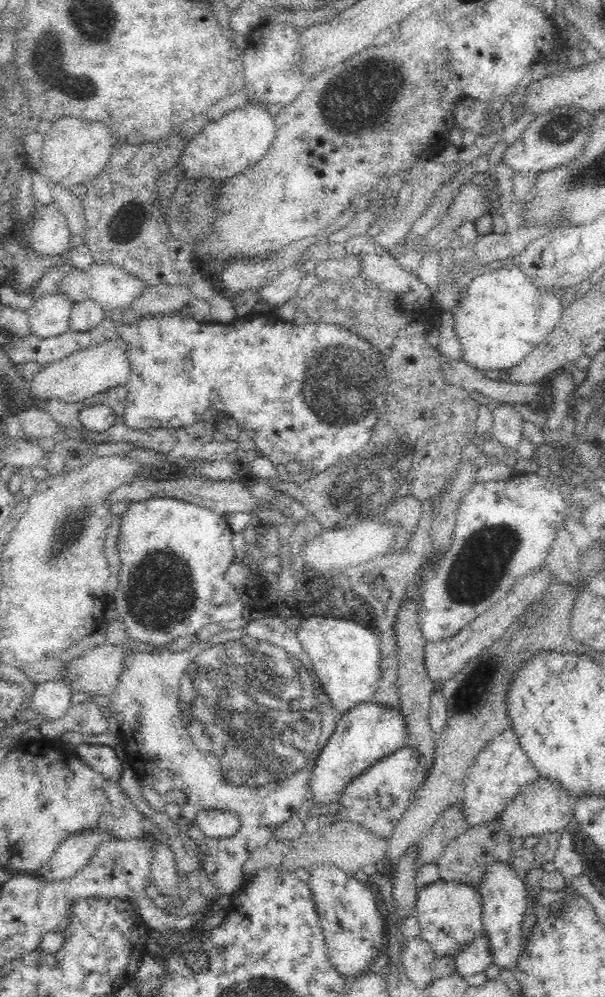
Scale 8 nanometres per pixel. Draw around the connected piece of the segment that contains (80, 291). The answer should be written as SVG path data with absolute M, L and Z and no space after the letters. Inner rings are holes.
M94 263L88 270L72 269L62 278L59 291L73 302L80 300L95 300L108 313L120 308L130 308L130 304L147 287L145 282L128 274L123 268L113 264Z

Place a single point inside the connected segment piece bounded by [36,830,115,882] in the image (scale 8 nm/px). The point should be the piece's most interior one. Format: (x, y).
(73, 854)

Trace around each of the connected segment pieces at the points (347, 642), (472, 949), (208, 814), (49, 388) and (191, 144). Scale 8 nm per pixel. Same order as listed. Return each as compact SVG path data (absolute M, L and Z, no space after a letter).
M310 616L297 628L303 651L310 658L321 686L332 701L336 714L349 712L354 706L373 701L380 682L381 648L379 635L366 626L348 622L350 618Z
M486 937L476 938L465 950L454 957L458 976L469 978L485 972L493 964L489 941Z
M206 809L197 814L197 824L205 836L224 838L234 836L240 828L240 817L234 812Z
M106 340L78 350L58 362L43 365L43 369L32 377L29 384L32 396L40 405L52 398L80 403L106 389L126 384L129 381L129 374L126 345L121 340Z
M260 105L219 110L218 117L204 125L203 130L182 144L177 169L188 178L211 178L223 183L254 166L269 150L277 135L275 117Z

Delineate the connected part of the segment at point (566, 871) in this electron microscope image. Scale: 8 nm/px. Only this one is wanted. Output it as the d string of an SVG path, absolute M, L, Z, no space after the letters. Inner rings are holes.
M567 827L562 828L561 837L559 840L559 847L555 852L555 866L563 874L563 877L568 881L572 878L578 878L580 874L584 873L584 866L582 865L582 854L576 844L576 836L572 836L574 832L570 832Z

